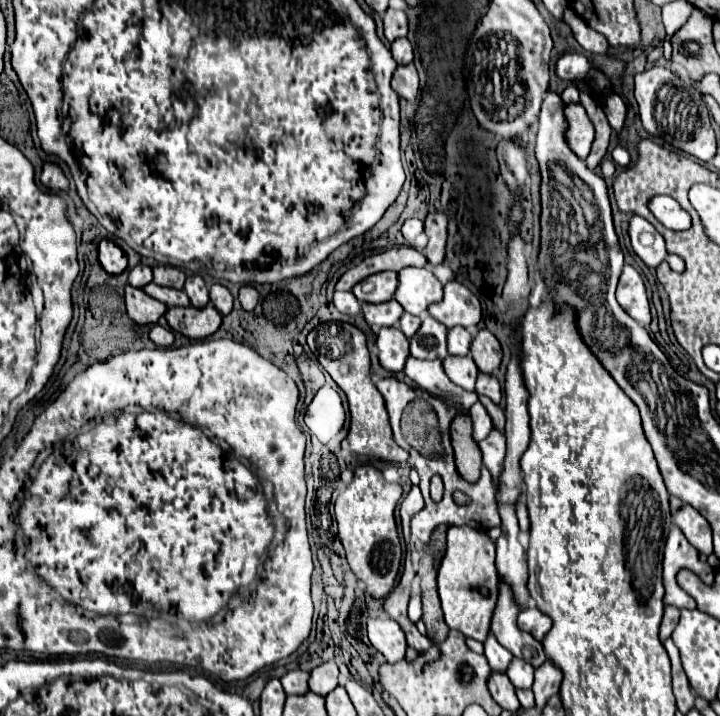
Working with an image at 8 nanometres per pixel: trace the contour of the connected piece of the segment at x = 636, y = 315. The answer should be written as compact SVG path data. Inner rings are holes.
M624 266L620 282L618 282L618 292L616 292L618 304L644 328L652 322L650 316L650 302L646 296L646 286L638 274L636 268Z

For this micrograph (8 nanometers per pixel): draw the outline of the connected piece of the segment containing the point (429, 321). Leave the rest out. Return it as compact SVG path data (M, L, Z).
M432 316L422 318L420 330L410 340L410 354L414 358L426 358L444 360L448 356L446 350L446 326L434 320Z

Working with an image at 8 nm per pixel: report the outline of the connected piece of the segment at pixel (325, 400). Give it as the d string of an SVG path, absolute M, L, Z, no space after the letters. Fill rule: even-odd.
M326 384L316 392L314 400L306 408L304 422L308 430L318 438L334 438L342 430L346 412L338 392L332 386Z

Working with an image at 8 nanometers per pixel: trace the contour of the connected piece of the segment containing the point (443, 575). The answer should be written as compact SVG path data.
M450 526L448 548L438 570L438 592L446 624L460 630L466 638L484 642L490 632L490 618L498 602L498 572L494 566L496 546L484 530L470 526Z

